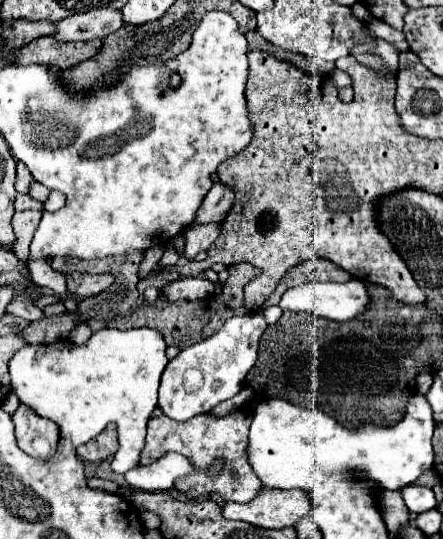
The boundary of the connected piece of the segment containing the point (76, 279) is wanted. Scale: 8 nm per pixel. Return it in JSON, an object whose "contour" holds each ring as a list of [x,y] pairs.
{"contour":[[[72,272],[66,276],[68,290],[78,296],[94,296],[114,284],[114,274],[88,274],[88,272]]]}

